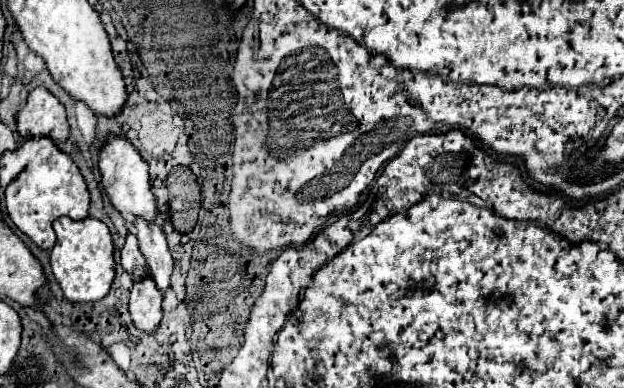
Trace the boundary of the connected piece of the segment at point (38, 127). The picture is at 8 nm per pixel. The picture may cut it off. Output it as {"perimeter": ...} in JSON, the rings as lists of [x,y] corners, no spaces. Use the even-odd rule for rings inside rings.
{"perimeter":[[[34,87],[16,113],[16,129],[22,137],[48,135],[56,141],[68,139],[68,121],[62,103],[44,87]]]}

